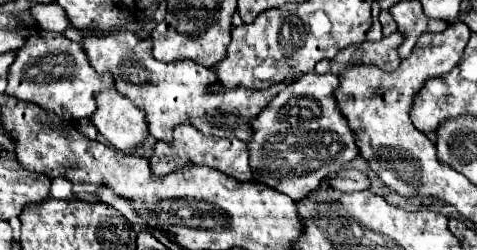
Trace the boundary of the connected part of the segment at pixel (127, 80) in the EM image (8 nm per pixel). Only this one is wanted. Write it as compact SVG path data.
M119 30L119 32L111 32L107 36L87 36L83 40L83 50L89 58L89 64L97 70L103 72L107 70L109 74L113 74L117 92L123 94L125 98L129 98L135 106L145 110L145 122L149 126L149 134L157 140L171 140L173 128L177 124L193 124L199 132L203 132L205 136L221 136L221 138L239 138L239 140L249 140L251 136L251 128L247 126L251 116L257 116L267 104L269 100L273 100L273 96L285 86L285 84L275 84L267 90L247 90L247 88L235 88L235 92L221 92L221 96L209 96L209 92L205 92L205 88L209 88L209 84L213 84L213 72L209 72L209 68L193 62L193 60L179 60L179 62L159 62L151 56L153 50L153 38L139 38L135 32L127 32L127 30Z

